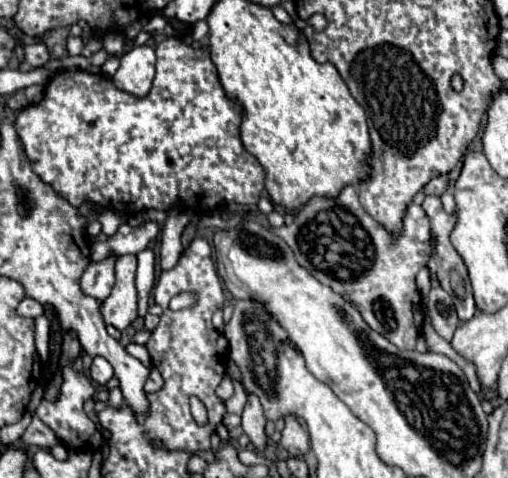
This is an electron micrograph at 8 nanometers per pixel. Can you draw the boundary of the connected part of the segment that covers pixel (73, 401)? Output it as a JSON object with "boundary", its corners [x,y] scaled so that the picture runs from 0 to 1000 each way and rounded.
{"boundary":[[[140,764],[124,768],[124,801],[120,822],[112,839],[81,839],[73,851],[73,872],[108,906],[120,931],[128,931],[136,944],[163,944],[163,935],[175,927],[175,914],[187,906],[187,885],[171,872],[163,847],[171,835],[179,835],[191,822],[187,801],[167,785],[140,772]]]}

